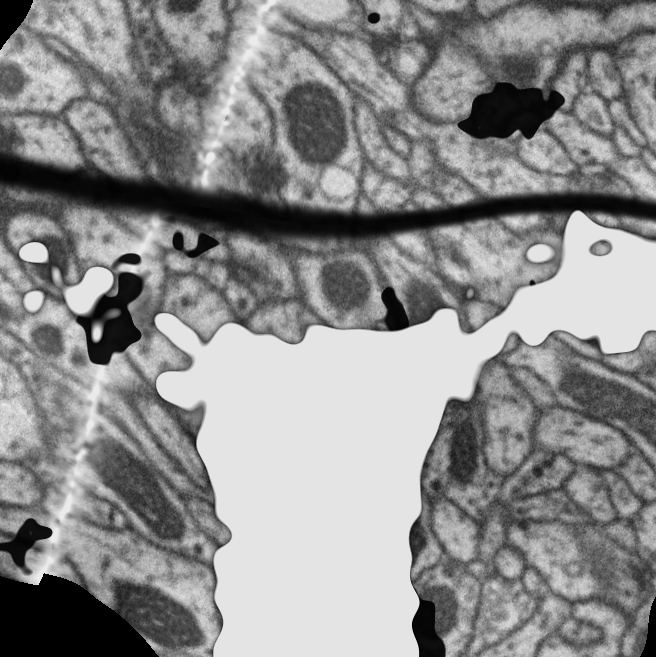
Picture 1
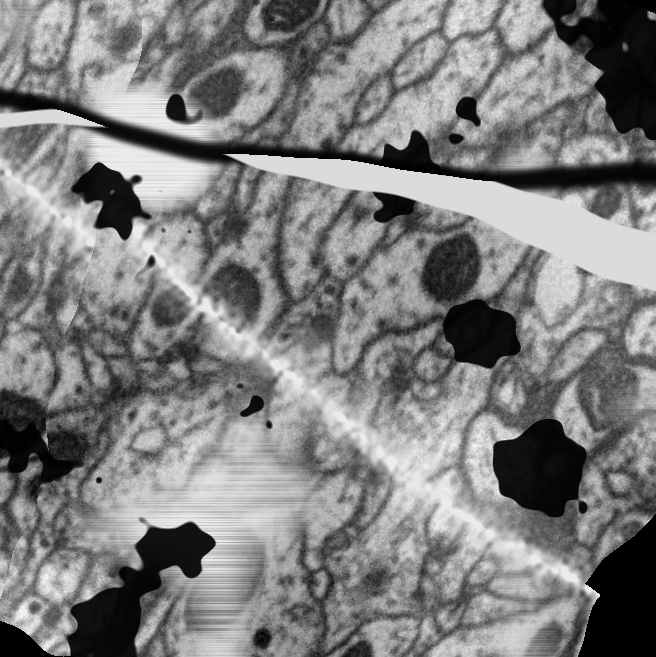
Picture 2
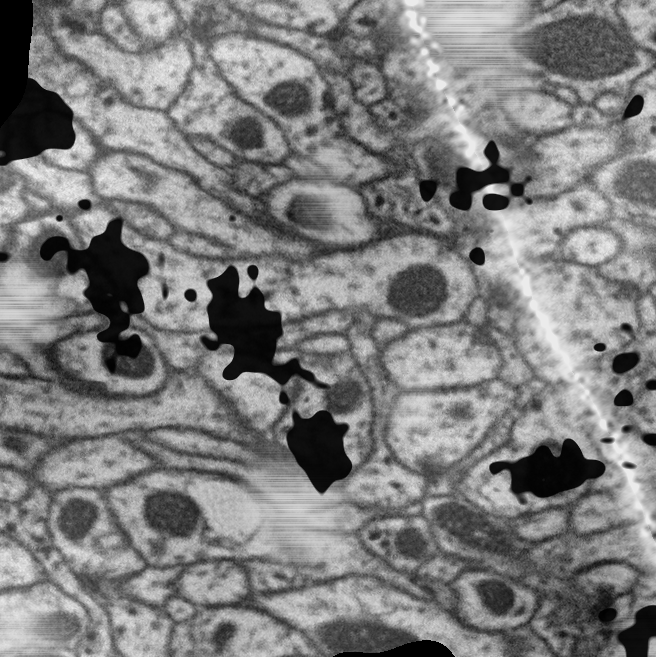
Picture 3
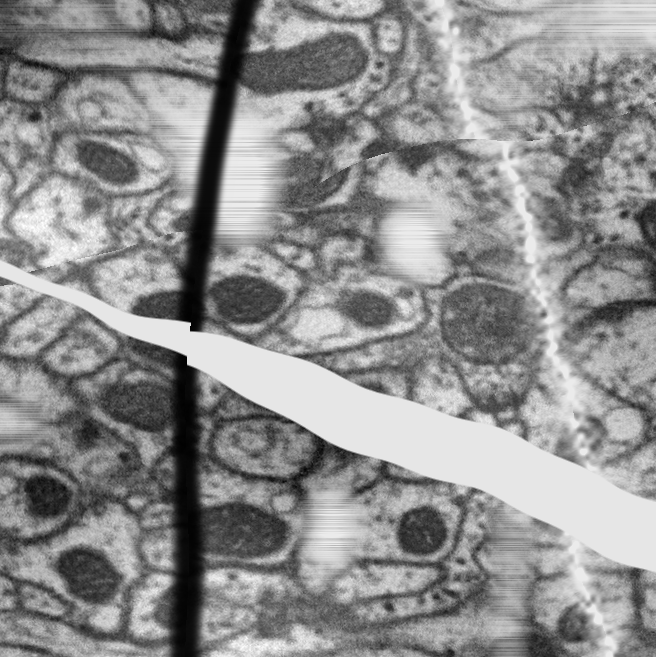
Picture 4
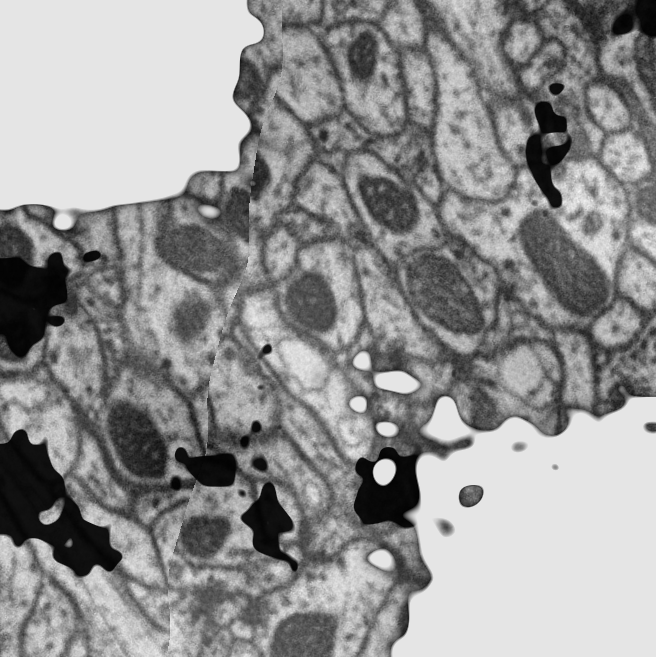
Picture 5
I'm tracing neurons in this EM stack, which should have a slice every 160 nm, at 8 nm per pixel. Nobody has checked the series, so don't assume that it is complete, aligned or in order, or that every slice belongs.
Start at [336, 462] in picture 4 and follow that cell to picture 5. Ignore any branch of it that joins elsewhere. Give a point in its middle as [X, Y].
[273, 457]

